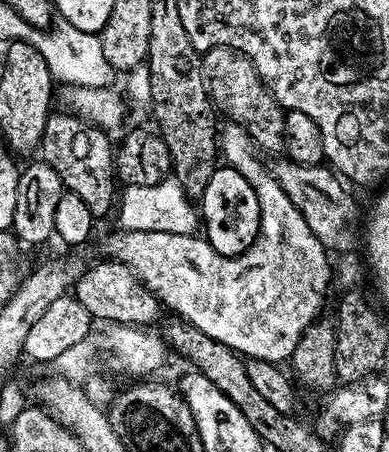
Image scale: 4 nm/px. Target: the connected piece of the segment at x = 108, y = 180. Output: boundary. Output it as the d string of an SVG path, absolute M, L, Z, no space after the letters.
M52 113L47 119L41 139L42 161L51 165L53 172L57 172L70 193L85 200L91 214L102 216L110 208L111 197L115 194L115 186L117 187L113 142L111 146L106 129L94 126L76 114L63 113Z

